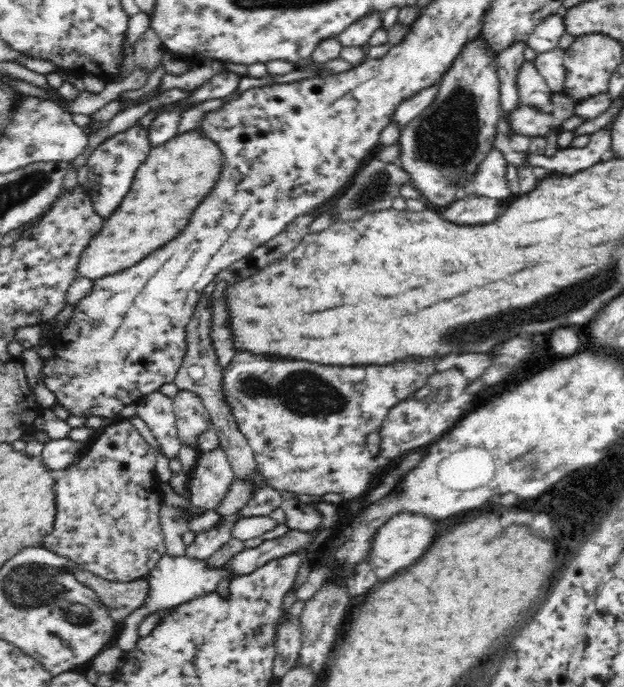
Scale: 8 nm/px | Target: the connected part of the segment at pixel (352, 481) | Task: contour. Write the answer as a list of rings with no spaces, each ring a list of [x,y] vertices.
[[[238,349],[230,364],[223,367],[222,377],[222,393],[224,399],[230,406],[232,415],[236,418],[237,428],[240,433],[246,437],[248,444],[251,446],[255,464],[259,474],[264,476],[263,480],[267,482],[273,489],[287,490],[297,494],[309,494],[310,496],[323,496],[328,492],[336,492],[344,498],[345,502],[358,503],[358,500],[366,493],[372,474],[378,472],[378,466],[372,457],[370,450],[367,449],[366,437],[371,432],[376,432],[382,426],[382,422],[386,420],[388,411],[402,400],[407,400],[412,394],[416,393],[420,388],[424,388],[429,376],[432,376],[438,370],[438,364],[442,363],[442,358],[427,358],[418,359],[412,357],[411,359],[393,362],[387,365],[367,364],[367,365],[350,365],[349,367],[323,365],[306,360],[286,360],[286,358],[266,355],[258,355],[250,353],[246,350]]]

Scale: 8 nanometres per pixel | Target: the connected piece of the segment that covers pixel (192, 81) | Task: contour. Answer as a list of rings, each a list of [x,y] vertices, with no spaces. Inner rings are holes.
[[[220,61],[206,62],[206,64],[194,64],[187,72],[181,75],[170,75],[165,73],[162,76],[160,84],[157,86],[157,92],[170,89],[190,90],[197,89],[202,84],[206,84],[212,76],[220,74],[225,70],[225,65]]]

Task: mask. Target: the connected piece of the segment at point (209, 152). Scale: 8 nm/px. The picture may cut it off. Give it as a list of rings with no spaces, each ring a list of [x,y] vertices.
[[[198,129],[176,135],[160,146],[151,147],[144,164],[141,164],[136,170],[132,187],[124,196],[122,204],[112,212],[108,220],[104,220],[102,230],[90,240],[88,248],[82,252],[80,262],[76,266],[76,278],[83,276],[94,281],[108,274],[114,274],[114,272],[122,272],[138,264],[140,260],[144,260],[148,254],[152,254],[154,250],[158,250],[172,238],[176,238],[188,226],[192,212],[198,208],[198,204],[210,194],[217,184],[220,172],[222,172],[222,160],[224,157],[218,145],[204,133],[200,133]]]

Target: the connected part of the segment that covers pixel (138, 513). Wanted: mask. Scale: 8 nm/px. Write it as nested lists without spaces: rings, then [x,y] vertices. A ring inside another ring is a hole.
[[[130,420],[112,421],[106,427],[102,428],[101,432],[89,442],[87,449],[84,451],[84,454],[80,456],[79,460],[65,472],[62,478],[55,480],[56,514],[58,514],[58,516],[56,516],[54,532],[52,532],[50,536],[46,536],[44,546],[46,546],[48,550],[72,560],[72,562],[80,565],[82,569],[104,580],[110,580],[112,582],[132,582],[132,580],[146,578],[149,572],[156,566],[156,563],[162,558],[162,555],[166,553],[166,545],[163,539],[161,519],[159,516],[159,507],[164,499],[161,490],[162,482],[158,478],[158,475],[154,473],[156,462],[156,450],[153,450],[150,445],[146,443],[146,440],[139,434],[138,430],[132,426]]]

